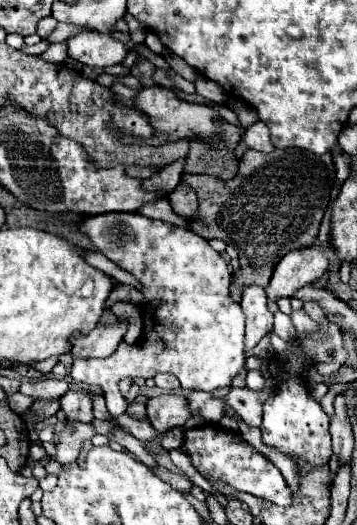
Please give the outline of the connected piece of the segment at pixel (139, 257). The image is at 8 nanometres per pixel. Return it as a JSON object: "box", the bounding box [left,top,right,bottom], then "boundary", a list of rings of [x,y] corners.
{"box":[70,213,244,417],"boundary":[[[104,213],[96,217],[88,217],[82,225],[82,231],[90,235],[96,249],[102,251],[108,259],[112,259],[122,269],[130,271],[144,285],[144,297],[150,303],[152,319],[146,319],[146,341],[136,345],[126,345],[124,341],[118,349],[106,359],[74,359],[70,375],[74,381],[98,385],[104,389],[104,397],[110,401],[112,417],[120,417],[126,413],[128,403],[118,391],[118,381],[122,377],[154,377],[158,373],[172,373],[178,377],[182,389],[202,389],[216,391],[220,387],[228,387],[234,375],[244,369],[244,313],[238,303],[230,299],[230,269],[228,263],[216,253],[208,241],[192,231],[174,227],[166,221],[148,219],[140,213]]]}

